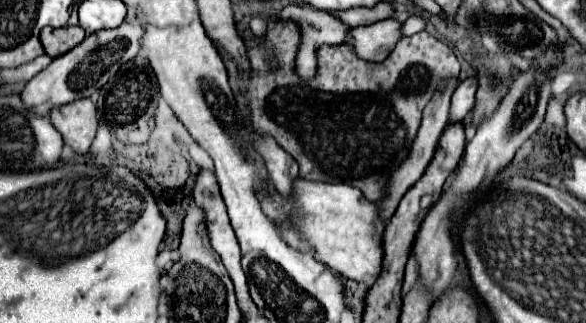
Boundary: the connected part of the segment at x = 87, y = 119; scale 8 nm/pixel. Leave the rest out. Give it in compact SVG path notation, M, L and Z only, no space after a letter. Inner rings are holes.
M76 99L50 111L52 125L62 133L64 143L76 153L88 153L96 135L96 107L90 99Z

